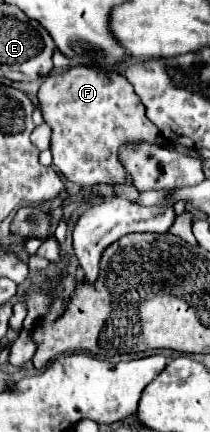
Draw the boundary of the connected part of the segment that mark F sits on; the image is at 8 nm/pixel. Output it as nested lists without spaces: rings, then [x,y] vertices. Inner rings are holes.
[[[80,65],[52,73],[40,85],[38,105],[52,129],[50,149],[54,167],[78,185],[126,185],[132,179],[120,161],[120,147],[140,141],[166,145],[156,125],[146,117],[146,107],[132,89],[132,83],[118,71]]]

